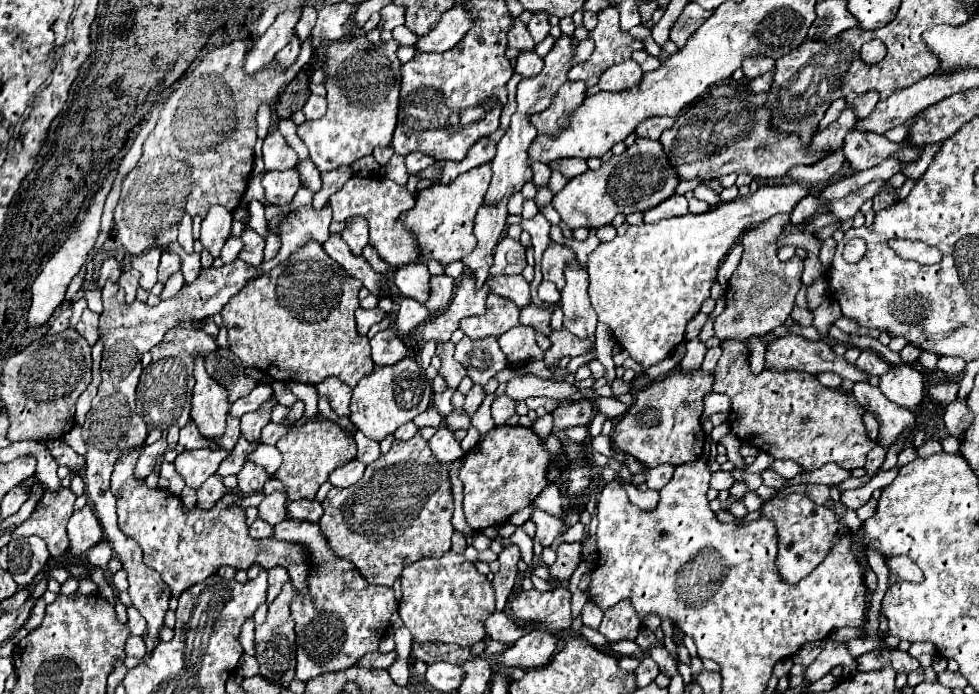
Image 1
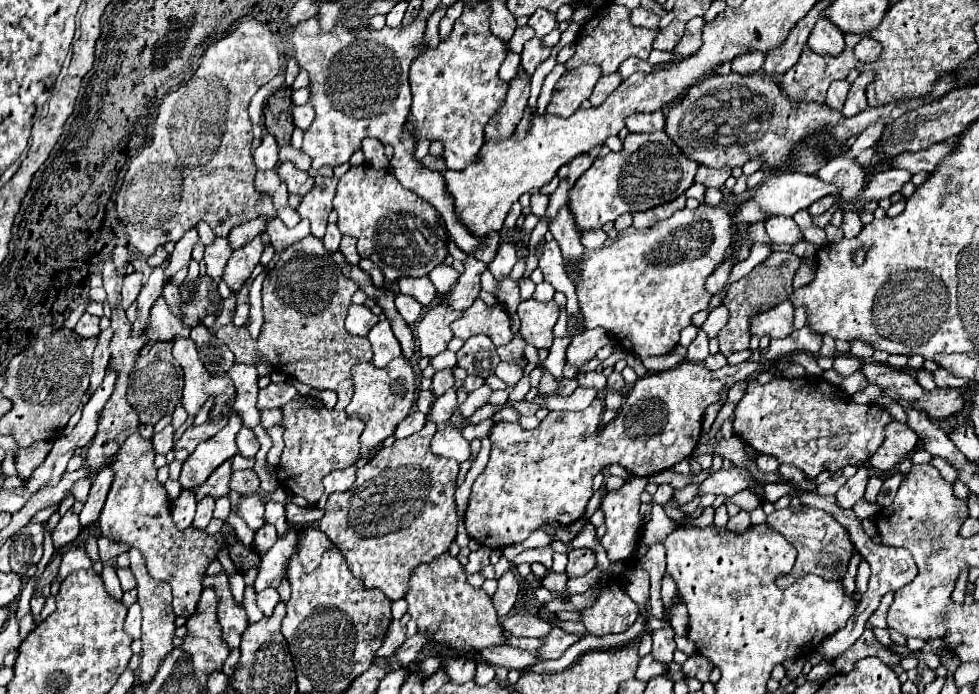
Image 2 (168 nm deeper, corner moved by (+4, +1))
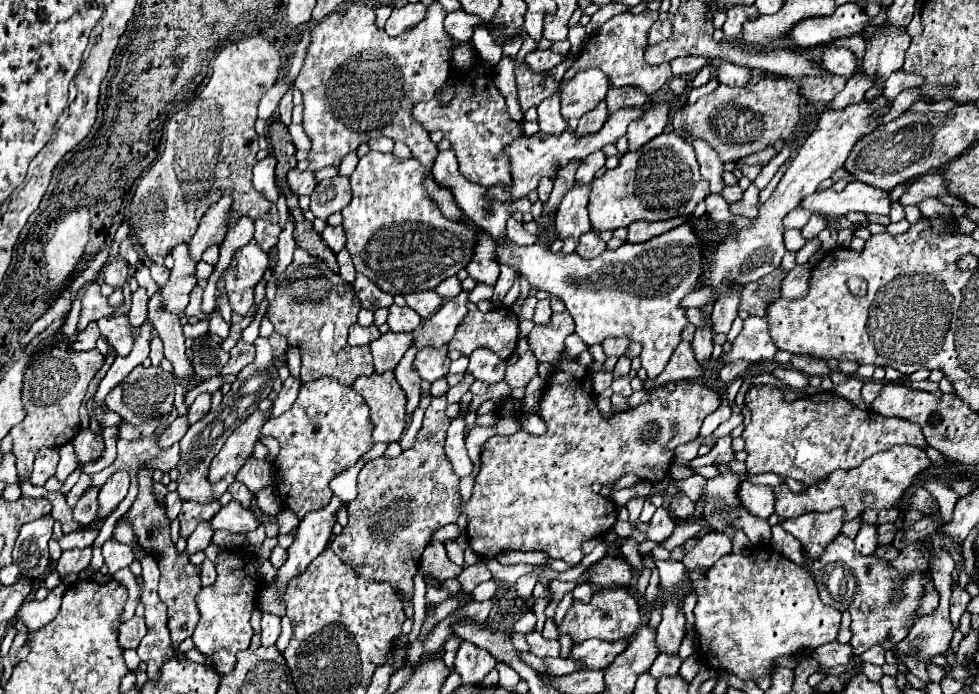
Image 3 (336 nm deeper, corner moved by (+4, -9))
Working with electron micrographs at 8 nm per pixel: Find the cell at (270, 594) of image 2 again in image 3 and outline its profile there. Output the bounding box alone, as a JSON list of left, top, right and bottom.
[262,612,280,646]

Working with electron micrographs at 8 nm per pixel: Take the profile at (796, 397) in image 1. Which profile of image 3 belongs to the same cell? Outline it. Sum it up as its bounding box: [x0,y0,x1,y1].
[742,386,926,486]

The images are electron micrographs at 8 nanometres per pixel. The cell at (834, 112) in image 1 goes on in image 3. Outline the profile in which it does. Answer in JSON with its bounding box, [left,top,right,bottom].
[830,74,872,110]

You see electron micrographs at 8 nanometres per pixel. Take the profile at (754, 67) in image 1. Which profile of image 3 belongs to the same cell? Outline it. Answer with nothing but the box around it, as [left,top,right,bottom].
[718,62,752,86]

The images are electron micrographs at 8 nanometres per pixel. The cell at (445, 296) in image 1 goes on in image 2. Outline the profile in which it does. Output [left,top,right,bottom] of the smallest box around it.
[428,264,460,294]

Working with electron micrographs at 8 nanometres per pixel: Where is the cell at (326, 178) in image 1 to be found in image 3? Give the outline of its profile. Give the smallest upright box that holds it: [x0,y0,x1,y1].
[338,152,358,176]

